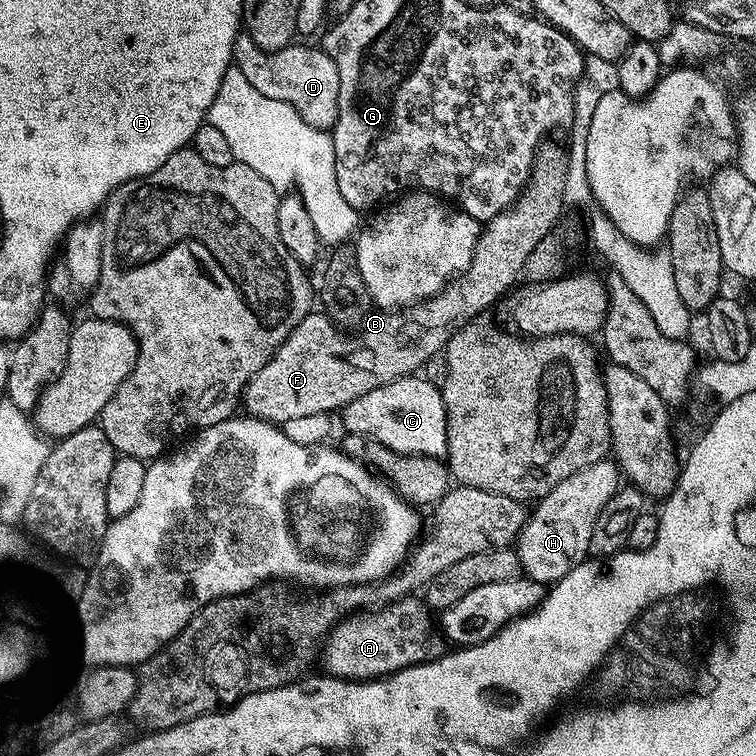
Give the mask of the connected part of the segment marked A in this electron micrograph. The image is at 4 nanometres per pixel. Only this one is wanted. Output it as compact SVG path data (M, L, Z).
M401 598L385 603L375 610L364 610L341 619L322 644L324 664L328 667L327 675L340 681L376 682L381 678L395 677L413 666L425 663L429 659L428 639L432 636L432 620L428 617L429 609L412 599Z

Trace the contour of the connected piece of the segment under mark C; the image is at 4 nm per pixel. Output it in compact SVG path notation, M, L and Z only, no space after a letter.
M400 376L354 398L343 406L342 414L346 431L376 440L391 451L409 456L448 455L448 429L439 396L428 385L417 383L415 377Z

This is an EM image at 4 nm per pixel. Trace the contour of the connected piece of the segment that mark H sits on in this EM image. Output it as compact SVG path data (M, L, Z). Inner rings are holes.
M605 458L589 468L578 470L554 490L540 498L531 509L514 551L520 555L520 565L527 579L537 580L545 586L560 581L570 570L589 559L590 538L594 526L613 494L622 487L622 472L617 461Z

